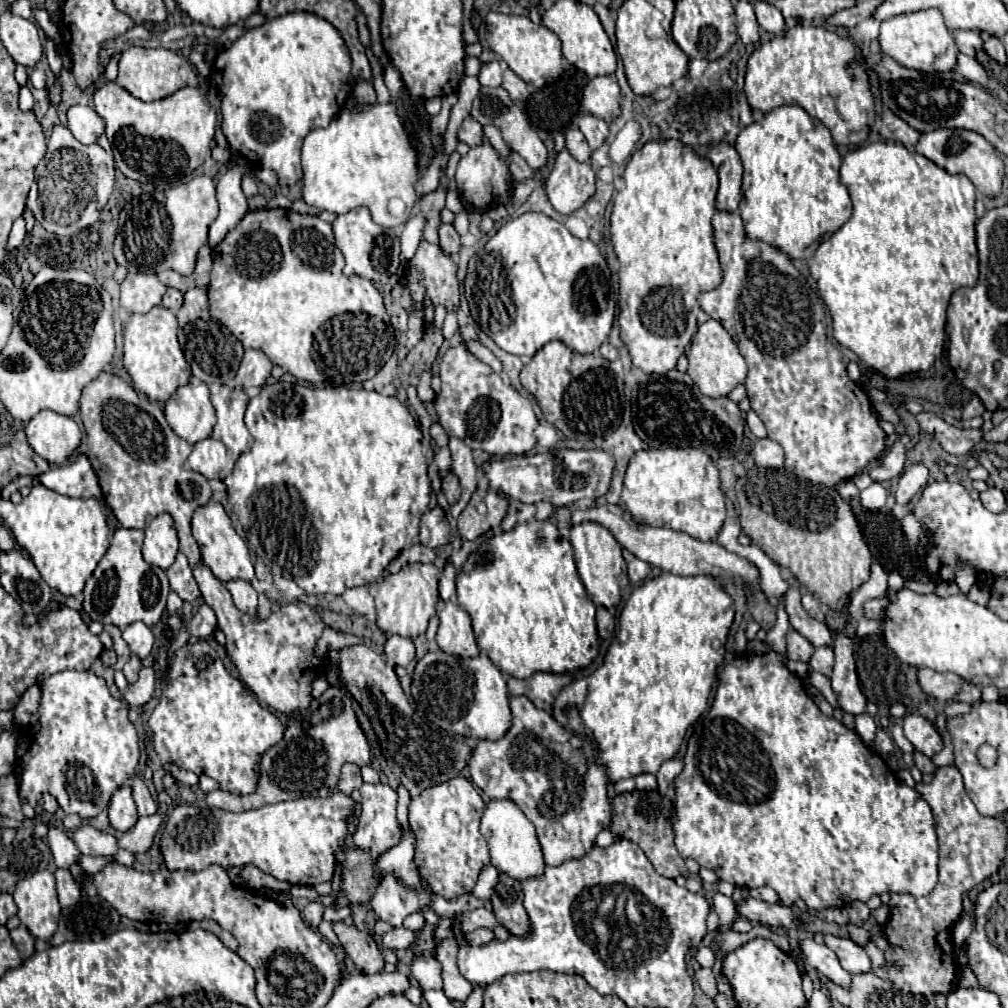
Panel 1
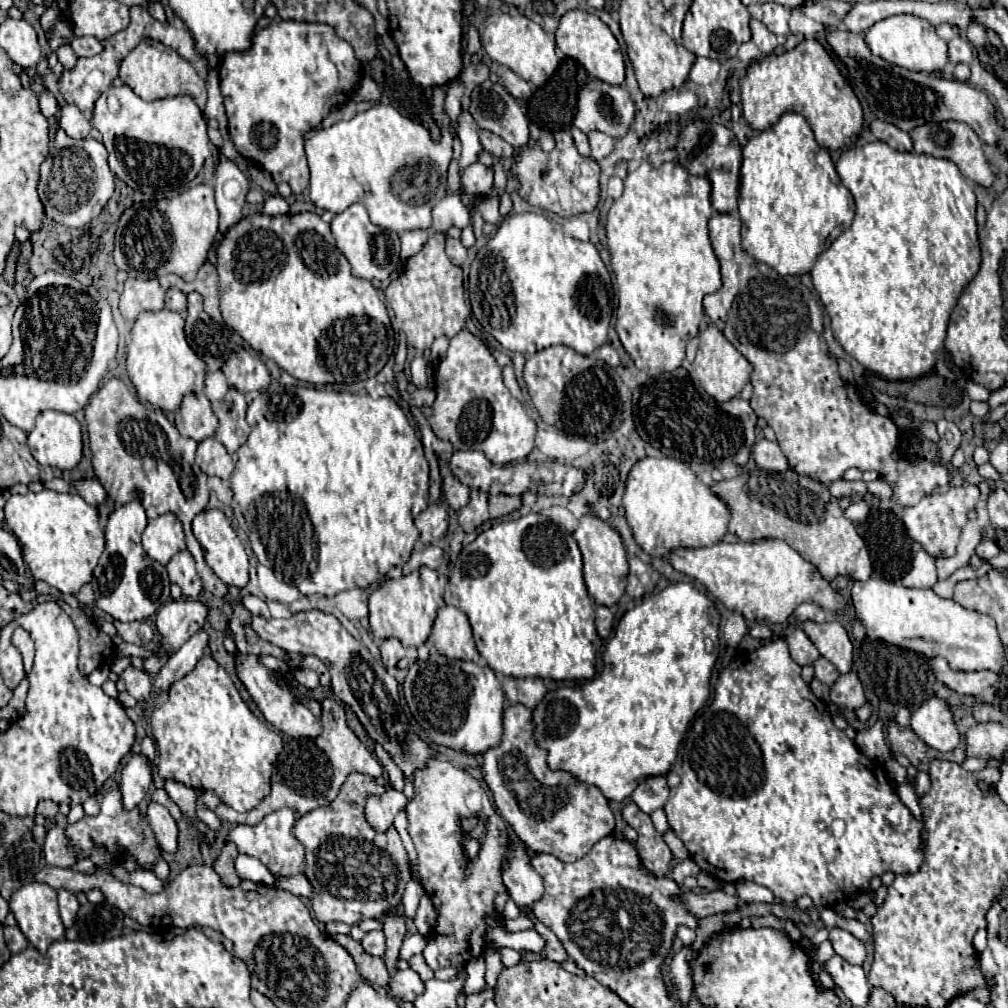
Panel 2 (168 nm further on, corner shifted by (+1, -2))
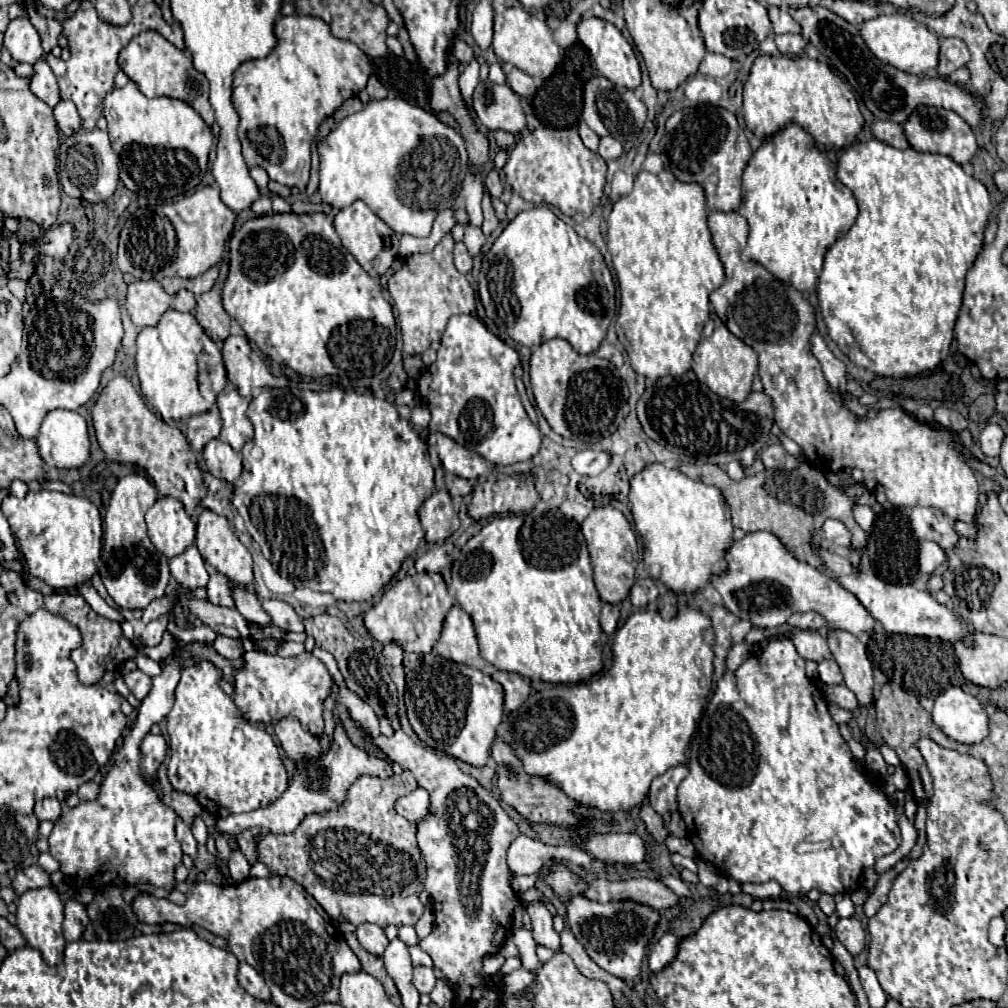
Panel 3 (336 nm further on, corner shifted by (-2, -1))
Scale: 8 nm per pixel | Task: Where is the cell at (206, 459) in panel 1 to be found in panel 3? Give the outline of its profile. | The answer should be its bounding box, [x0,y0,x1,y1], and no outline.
[202,439,242,483]

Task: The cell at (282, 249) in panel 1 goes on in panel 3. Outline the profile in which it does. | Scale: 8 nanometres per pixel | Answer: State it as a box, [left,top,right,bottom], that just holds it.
[222,213,396,381]

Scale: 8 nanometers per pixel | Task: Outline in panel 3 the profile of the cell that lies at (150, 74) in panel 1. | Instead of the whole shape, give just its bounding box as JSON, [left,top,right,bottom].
[118,31,214,125]

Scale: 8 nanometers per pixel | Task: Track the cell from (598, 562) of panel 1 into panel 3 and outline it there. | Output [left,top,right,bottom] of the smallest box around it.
[582,507,636,603]

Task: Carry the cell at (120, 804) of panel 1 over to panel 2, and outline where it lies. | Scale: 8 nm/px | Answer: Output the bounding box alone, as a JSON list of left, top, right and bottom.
[121,754,151,810]

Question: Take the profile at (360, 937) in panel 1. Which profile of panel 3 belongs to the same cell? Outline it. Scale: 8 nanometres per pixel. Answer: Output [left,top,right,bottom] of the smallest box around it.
[344,933,398,997]

